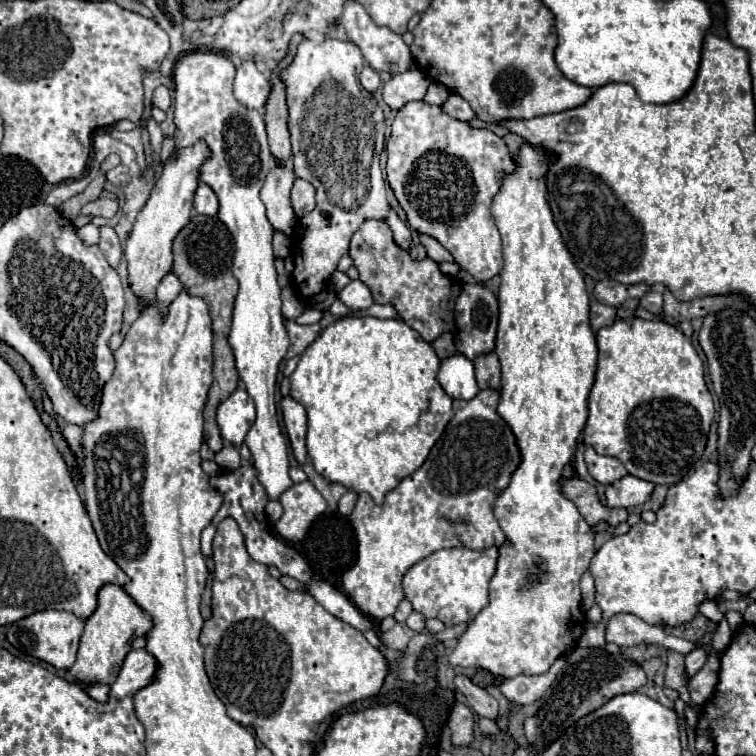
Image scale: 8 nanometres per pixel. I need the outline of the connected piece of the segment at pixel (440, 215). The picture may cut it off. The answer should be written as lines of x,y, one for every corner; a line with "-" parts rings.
412,102
398,110
390,138
386,142
388,152
388,184
396,194
402,210
408,216
408,224
432,238
436,238
478,282
486,282
502,270
502,240
494,224
490,204
494,194
500,190
500,180
504,174
514,172
514,160
500,136
486,128
472,128
468,122
450,118
440,106
430,106
426,102

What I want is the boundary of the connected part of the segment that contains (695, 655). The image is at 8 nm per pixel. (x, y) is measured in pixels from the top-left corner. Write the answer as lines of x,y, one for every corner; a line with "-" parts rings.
692,650
690,654
686,654
686,674
688,678
692,678
706,662
706,652
704,650

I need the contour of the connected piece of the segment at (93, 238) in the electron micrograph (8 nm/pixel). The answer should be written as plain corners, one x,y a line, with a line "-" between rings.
92,222
84,224
82,228
76,228
76,234
80,236
80,240
82,240
86,246
98,244
98,228
96,228

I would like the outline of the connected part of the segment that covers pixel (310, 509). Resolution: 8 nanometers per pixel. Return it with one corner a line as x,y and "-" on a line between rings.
308,480
288,488
280,496
280,504
284,514
276,522
276,530
288,542
300,542
306,536
310,524
328,508
322,494

